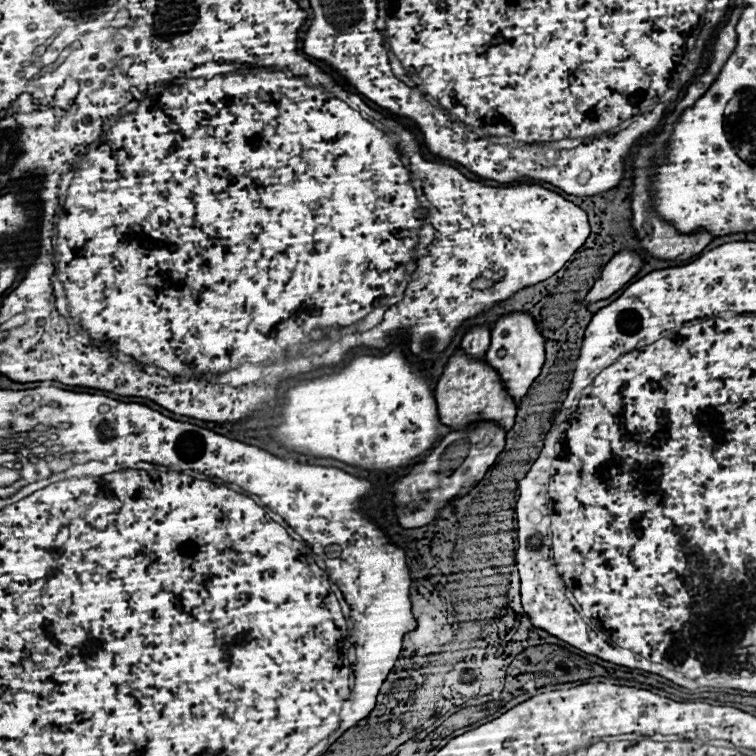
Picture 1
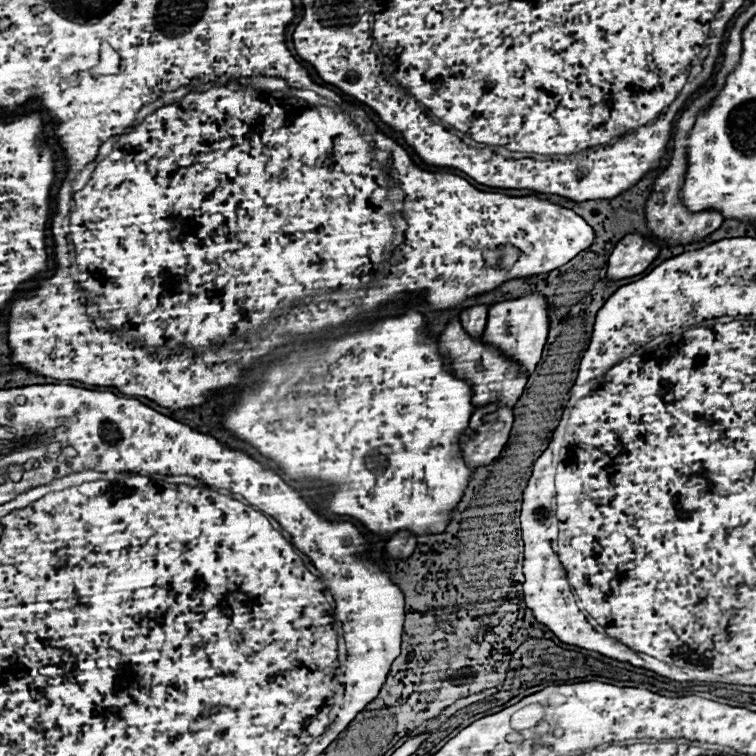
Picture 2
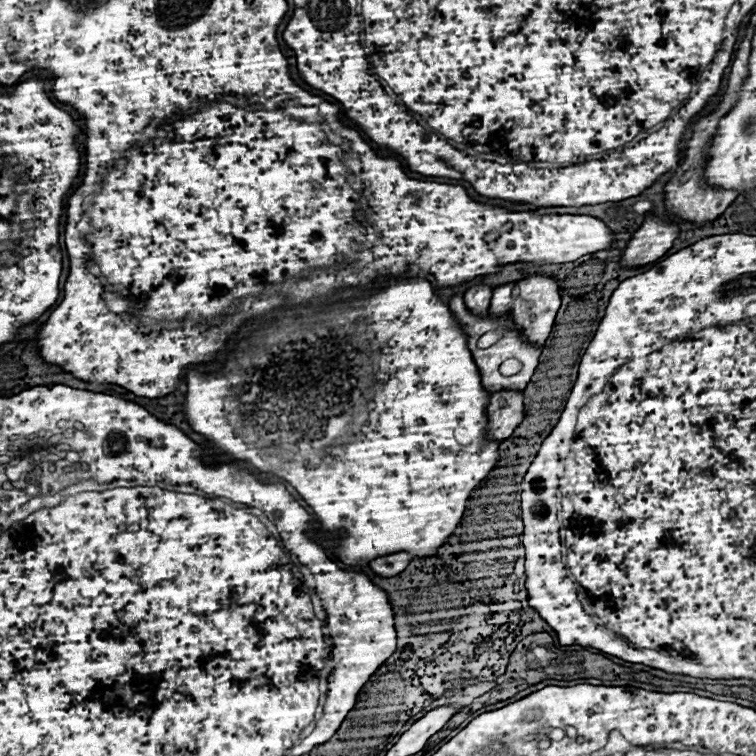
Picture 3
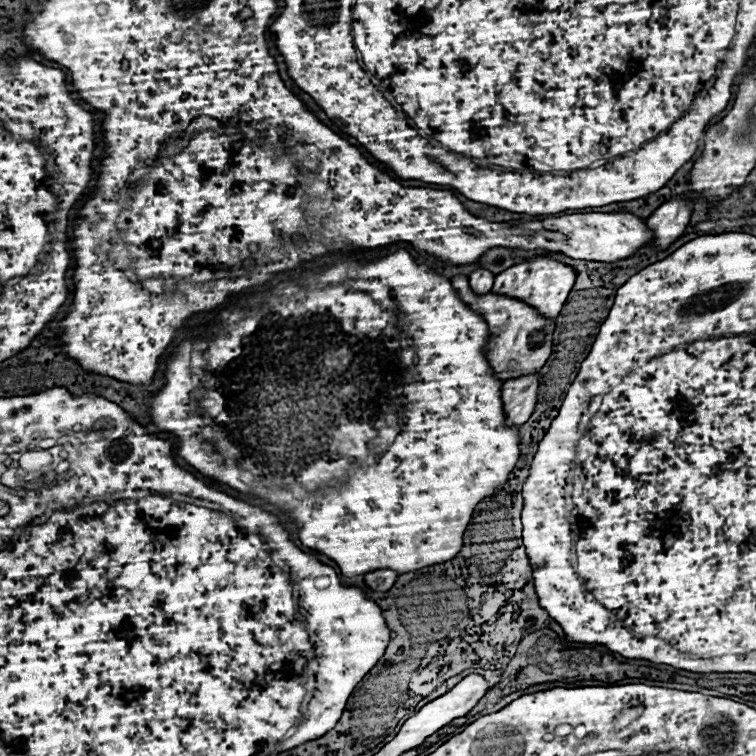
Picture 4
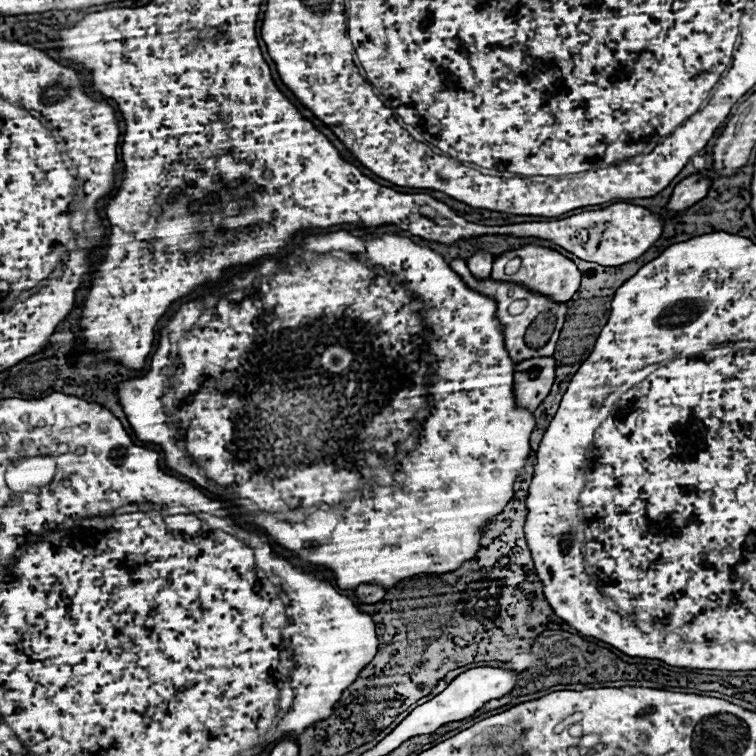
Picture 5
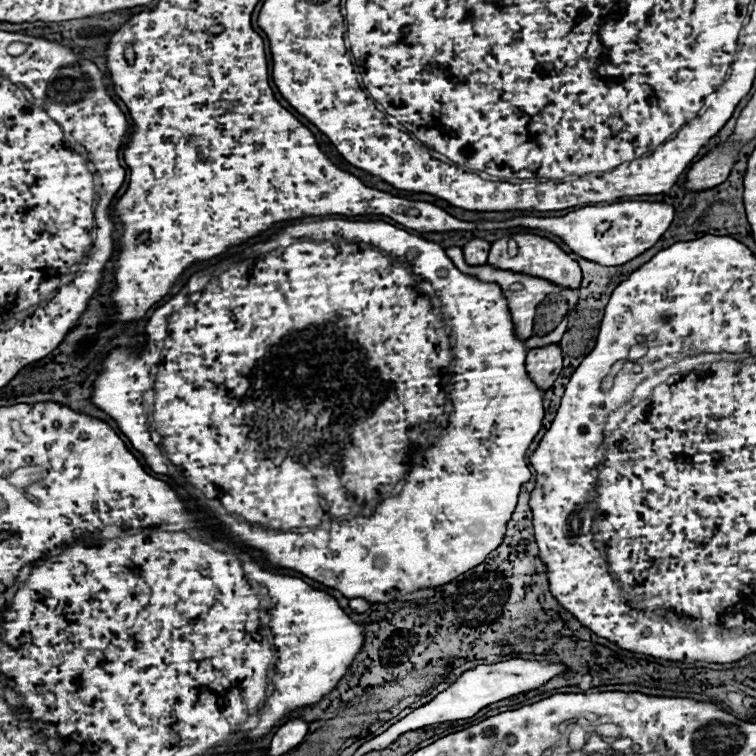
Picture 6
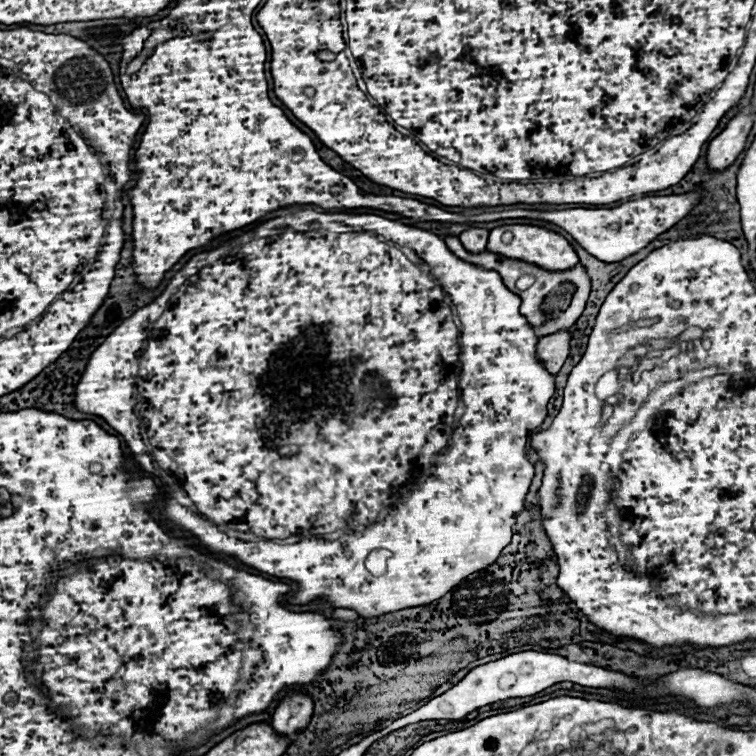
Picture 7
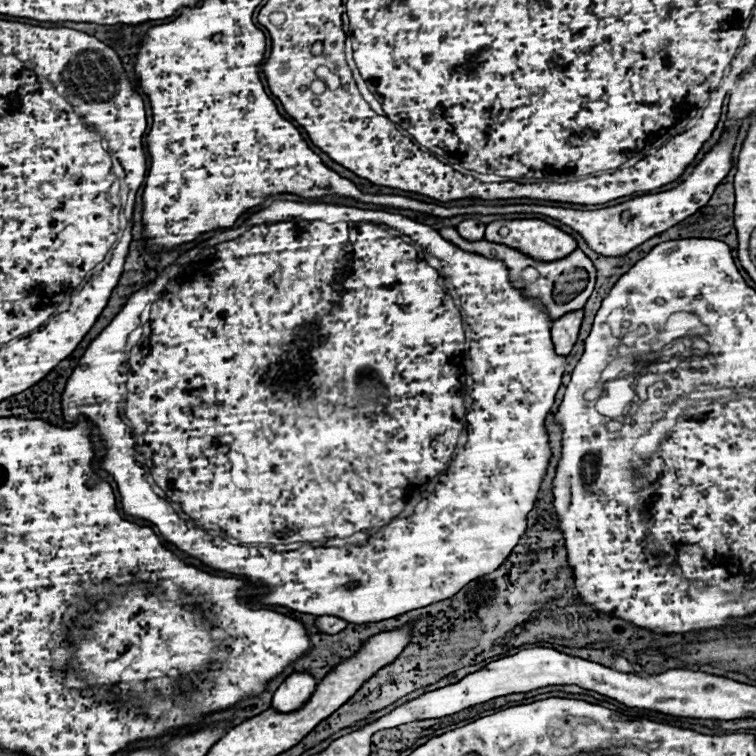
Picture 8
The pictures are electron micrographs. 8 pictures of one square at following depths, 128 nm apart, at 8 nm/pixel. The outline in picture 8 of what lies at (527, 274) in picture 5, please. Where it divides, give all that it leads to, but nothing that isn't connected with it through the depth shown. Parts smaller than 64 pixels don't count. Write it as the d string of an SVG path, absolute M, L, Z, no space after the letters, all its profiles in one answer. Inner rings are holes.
M500 220L486 226L488 242L504 244L514 250L520 250L522 254L528 254L530 258L538 258L542 262L554 262L560 258L566 258L576 250L576 240L562 232L556 226L550 226L544 220ZM502 226L510 228L510 234L502 238L498 230Z

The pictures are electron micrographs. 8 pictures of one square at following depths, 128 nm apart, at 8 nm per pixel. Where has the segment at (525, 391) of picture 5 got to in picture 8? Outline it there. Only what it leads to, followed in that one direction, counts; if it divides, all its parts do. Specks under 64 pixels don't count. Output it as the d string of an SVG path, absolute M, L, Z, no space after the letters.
M582 310L578 312L570 312L566 316L562 316L560 320L552 322L552 344L554 344L554 352L560 356L568 356L568 352L572 350L576 338L578 338L578 330L580 330L580 322L582 322Z

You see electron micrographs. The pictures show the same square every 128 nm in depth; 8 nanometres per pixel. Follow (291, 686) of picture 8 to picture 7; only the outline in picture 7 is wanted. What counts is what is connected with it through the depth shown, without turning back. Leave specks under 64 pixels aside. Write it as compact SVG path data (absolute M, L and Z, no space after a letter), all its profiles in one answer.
M288 692L282 702L276 706L272 716L272 728L276 734L284 734L294 740L300 732L306 730L312 718L312 700L302 692Z

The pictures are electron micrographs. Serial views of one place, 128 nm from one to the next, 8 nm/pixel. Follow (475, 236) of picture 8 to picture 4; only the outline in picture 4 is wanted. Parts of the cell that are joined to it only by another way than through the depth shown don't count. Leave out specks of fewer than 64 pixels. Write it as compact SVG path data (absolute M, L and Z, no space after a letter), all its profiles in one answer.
M478 268L470 274L470 288L474 294L488 294L492 290L492 282L494 282L494 274L490 274L484 268Z

